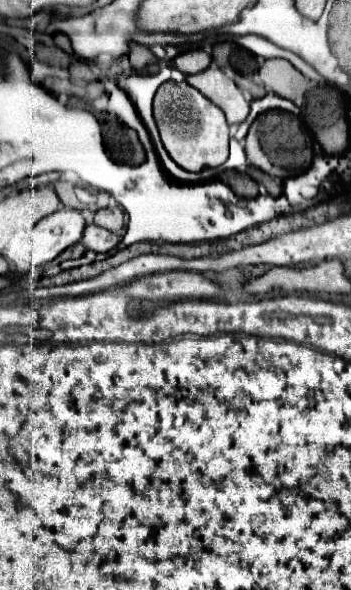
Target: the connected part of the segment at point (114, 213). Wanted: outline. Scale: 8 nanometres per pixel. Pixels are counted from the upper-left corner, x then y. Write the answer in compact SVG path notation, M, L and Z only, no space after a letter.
M121 205L99 209L95 213L95 223L109 229L109 231L115 231L115 233L123 235L125 233L125 211L123 211Z

